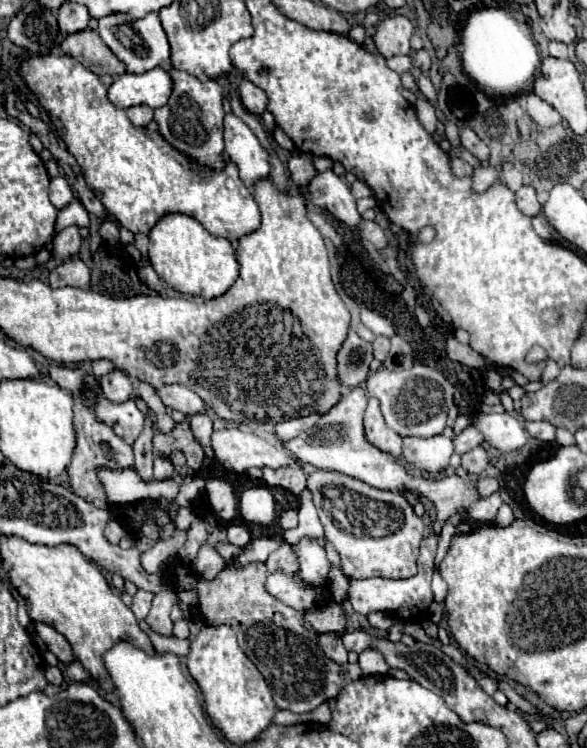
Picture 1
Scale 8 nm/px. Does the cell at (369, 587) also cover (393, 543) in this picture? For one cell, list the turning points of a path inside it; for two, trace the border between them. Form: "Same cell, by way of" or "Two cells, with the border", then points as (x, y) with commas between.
Two cells, with the border (349, 579), (380, 577), (399, 580), (415, 576), (417, 574), (419, 549), (426, 534)

